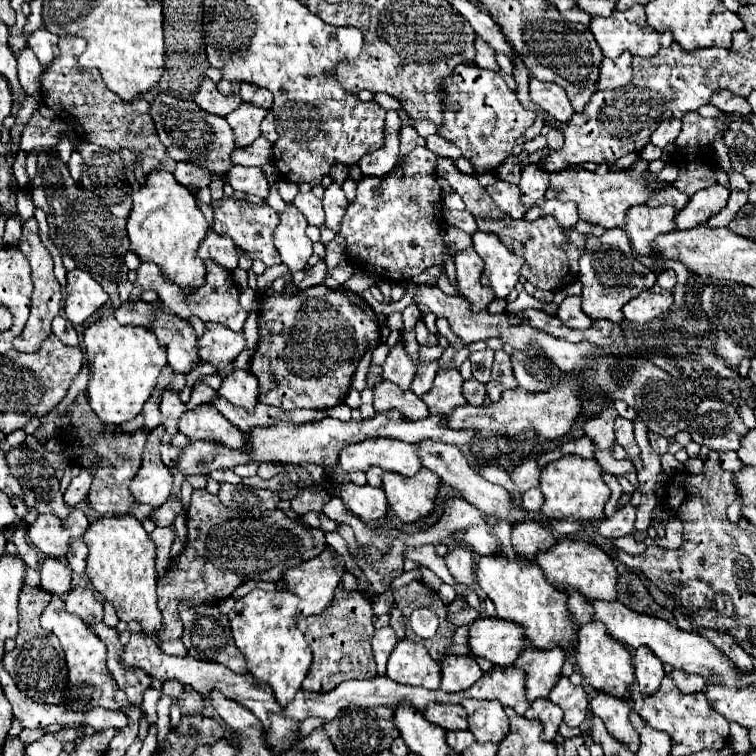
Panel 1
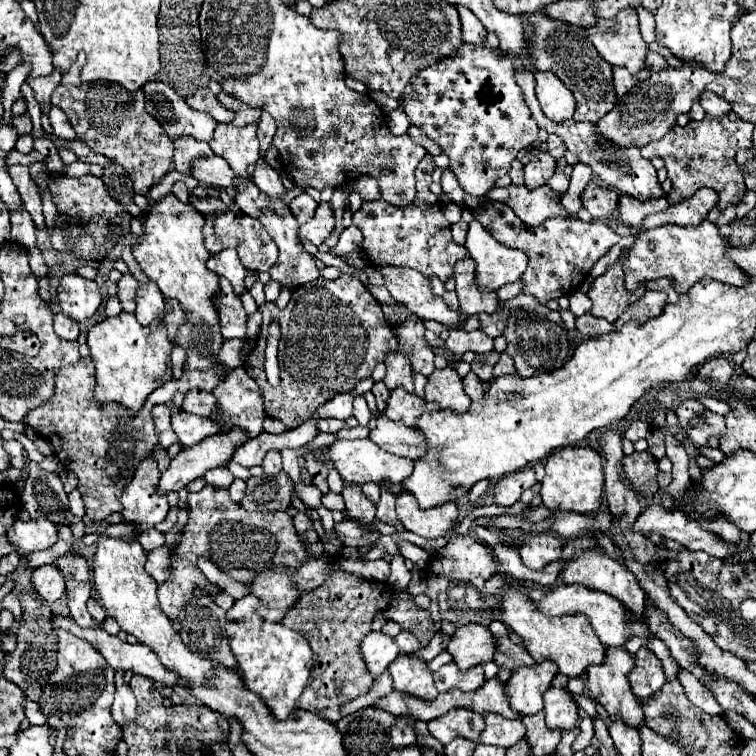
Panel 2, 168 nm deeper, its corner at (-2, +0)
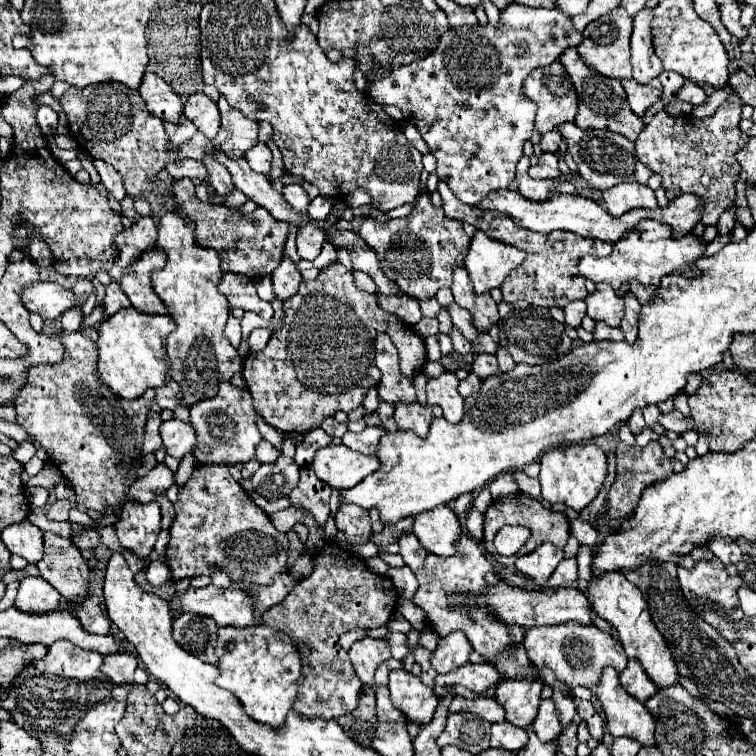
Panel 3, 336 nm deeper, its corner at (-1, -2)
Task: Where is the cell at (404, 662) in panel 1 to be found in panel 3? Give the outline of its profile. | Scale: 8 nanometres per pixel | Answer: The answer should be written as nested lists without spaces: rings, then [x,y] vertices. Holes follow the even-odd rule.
[[[393,670],[389,674],[389,692],[393,704],[407,716],[409,722],[427,724],[433,718],[439,698],[421,682],[419,676],[407,670]]]

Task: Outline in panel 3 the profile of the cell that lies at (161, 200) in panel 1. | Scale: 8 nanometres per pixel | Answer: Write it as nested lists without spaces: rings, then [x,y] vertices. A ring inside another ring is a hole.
[[[167,212],[159,218],[157,234],[155,246],[167,254],[167,264],[165,268],[151,272],[151,282],[177,324],[167,338],[167,356],[171,360],[171,376],[181,386],[179,396],[185,400],[185,406],[191,406],[203,398],[213,398],[221,382],[227,382],[241,372],[243,358],[223,334],[229,302],[217,290],[219,278],[223,276],[219,254],[199,246],[195,242],[195,224],[175,212]]]

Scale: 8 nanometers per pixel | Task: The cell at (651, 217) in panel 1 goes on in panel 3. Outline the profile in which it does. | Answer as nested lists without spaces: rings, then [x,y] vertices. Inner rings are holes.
[[[617,184],[603,192],[607,212],[615,218],[635,208],[657,208],[655,192],[643,184]]]

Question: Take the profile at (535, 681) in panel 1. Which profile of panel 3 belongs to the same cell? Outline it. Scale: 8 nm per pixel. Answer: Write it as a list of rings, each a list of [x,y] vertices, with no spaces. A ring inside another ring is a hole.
[[[539,678],[503,680],[495,692],[495,698],[507,712],[505,720],[519,728],[527,728],[537,716],[543,686],[545,682]]]

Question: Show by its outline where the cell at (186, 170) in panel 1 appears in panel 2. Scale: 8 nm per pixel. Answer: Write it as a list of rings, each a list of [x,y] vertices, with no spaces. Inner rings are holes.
[[[180,136],[174,140],[174,164],[176,164],[176,170],[190,176],[190,162],[196,158],[196,156],[204,156],[204,154],[212,154],[210,146],[200,142],[200,140],[192,140],[192,136]]]

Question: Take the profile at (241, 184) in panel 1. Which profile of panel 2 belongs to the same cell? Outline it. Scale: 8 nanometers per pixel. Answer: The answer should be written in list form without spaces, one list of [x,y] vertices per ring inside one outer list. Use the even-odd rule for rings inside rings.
[[[216,154],[212,156],[200,156],[192,168],[192,176],[208,186],[220,186],[220,188],[230,188],[234,186],[236,174],[228,166],[228,162]]]

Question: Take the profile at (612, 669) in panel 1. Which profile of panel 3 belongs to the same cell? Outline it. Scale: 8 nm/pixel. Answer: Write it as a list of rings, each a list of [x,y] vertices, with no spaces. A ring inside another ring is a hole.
[[[609,666],[603,670],[595,694],[603,706],[611,736],[629,736],[643,746],[655,746],[655,720],[637,698],[623,690],[615,668]]]

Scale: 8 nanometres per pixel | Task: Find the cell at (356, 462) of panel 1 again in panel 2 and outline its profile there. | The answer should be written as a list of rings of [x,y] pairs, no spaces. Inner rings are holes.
[[[370,438],[364,440],[336,440],[330,446],[330,460],[334,468],[340,472],[342,480],[348,484],[366,484],[366,482],[380,482],[390,480],[392,484],[406,480],[412,474],[412,460],[402,458],[396,454],[388,454],[382,448],[378,448]]]

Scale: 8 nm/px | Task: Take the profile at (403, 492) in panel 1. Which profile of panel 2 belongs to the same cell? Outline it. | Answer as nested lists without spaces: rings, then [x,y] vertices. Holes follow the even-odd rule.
[[[408,492],[396,498],[396,514],[406,530],[424,536],[428,540],[446,536],[448,530],[456,528],[458,520],[458,508],[454,502],[446,502],[430,510],[420,510],[414,496],[412,494],[408,496]]]

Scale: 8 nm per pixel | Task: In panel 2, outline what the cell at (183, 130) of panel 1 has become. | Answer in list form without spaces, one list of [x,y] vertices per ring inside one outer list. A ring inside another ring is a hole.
[[[152,80],[144,84],[142,90],[146,96],[148,114],[162,124],[170,140],[176,140],[176,136],[194,136],[196,140],[204,142],[212,140],[216,120],[206,112],[190,108],[186,100],[166,82]]]

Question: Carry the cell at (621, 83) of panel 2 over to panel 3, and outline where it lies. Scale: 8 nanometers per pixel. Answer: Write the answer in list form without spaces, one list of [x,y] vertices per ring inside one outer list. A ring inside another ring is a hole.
[[[623,78],[621,86],[625,88],[631,110],[637,116],[641,116],[647,110],[647,106],[651,106],[651,102],[655,102],[655,98],[659,98],[663,94],[663,86],[661,86],[659,78],[653,78],[647,84],[639,84],[633,78]]]

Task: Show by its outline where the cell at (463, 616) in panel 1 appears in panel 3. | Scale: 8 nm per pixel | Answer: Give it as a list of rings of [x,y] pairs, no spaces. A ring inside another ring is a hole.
[[[428,629],[426,632],[422,632],[418,645],[434,651],[438,645],[439,639],[439,635],[434,630]]]

